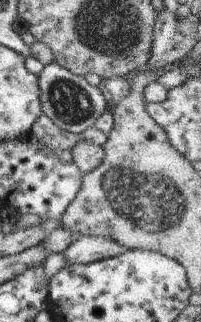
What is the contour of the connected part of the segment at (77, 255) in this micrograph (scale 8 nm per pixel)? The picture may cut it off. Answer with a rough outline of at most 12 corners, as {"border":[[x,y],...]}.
{"border":[[85,235],[61,252],[65,265],[121,255],[127,248]]}

